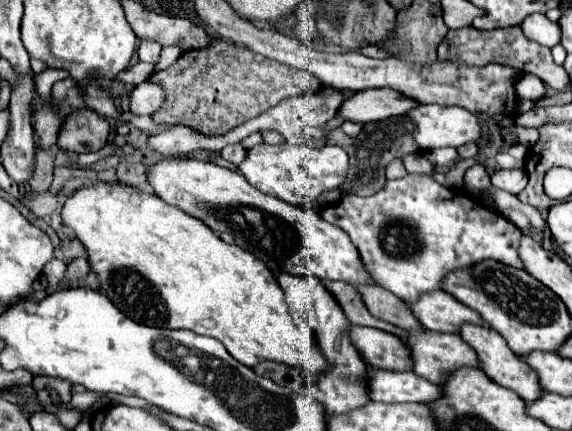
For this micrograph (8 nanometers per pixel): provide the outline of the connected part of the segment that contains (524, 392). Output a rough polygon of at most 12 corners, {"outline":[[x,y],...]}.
{"outline":[[477,325],[461,337],[477,351],[481,369],[525,401],[543,389],[535,369],[505,339]]}

